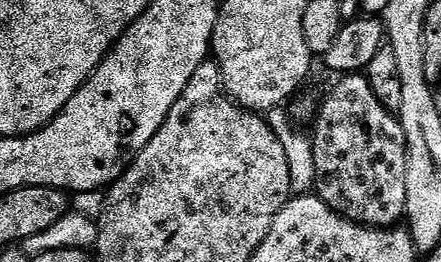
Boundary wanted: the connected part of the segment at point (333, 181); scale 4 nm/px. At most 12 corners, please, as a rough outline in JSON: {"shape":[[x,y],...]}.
{"shape":[[364,74],[317,109],[314,194],[365,227],[407,214],[407,142]]}

